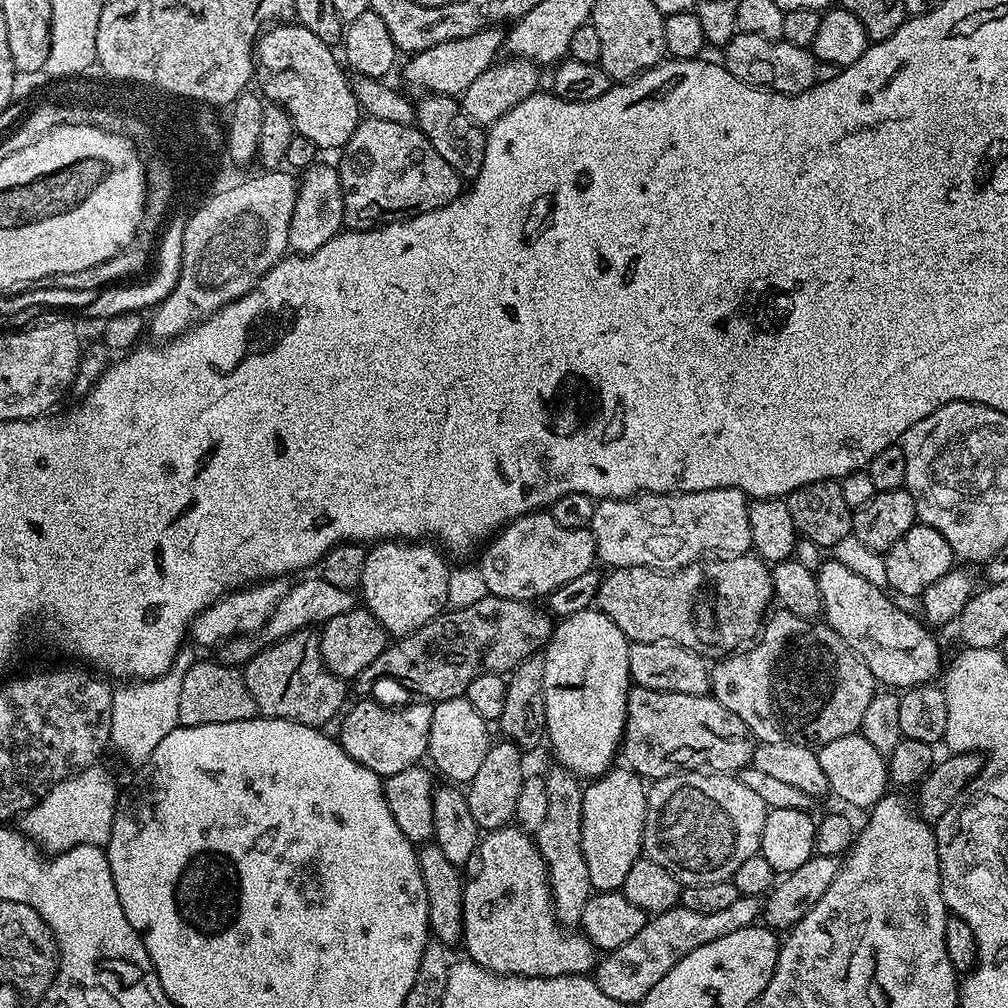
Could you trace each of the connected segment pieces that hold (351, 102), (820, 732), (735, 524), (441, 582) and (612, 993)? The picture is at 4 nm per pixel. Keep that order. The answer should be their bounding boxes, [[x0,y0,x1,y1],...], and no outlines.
[[254,22,362,150],[711,610,878,746],[591,488,752,572],[358,540,450,637],[594,895,762,1006]]

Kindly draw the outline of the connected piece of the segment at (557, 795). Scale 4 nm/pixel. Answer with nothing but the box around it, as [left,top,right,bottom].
[534,766,594,926]

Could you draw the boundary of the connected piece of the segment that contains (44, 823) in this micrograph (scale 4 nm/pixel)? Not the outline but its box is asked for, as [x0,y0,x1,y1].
[19,767,118,854]

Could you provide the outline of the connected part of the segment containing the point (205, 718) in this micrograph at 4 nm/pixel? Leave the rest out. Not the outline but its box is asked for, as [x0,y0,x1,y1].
[178,659,257,727]

